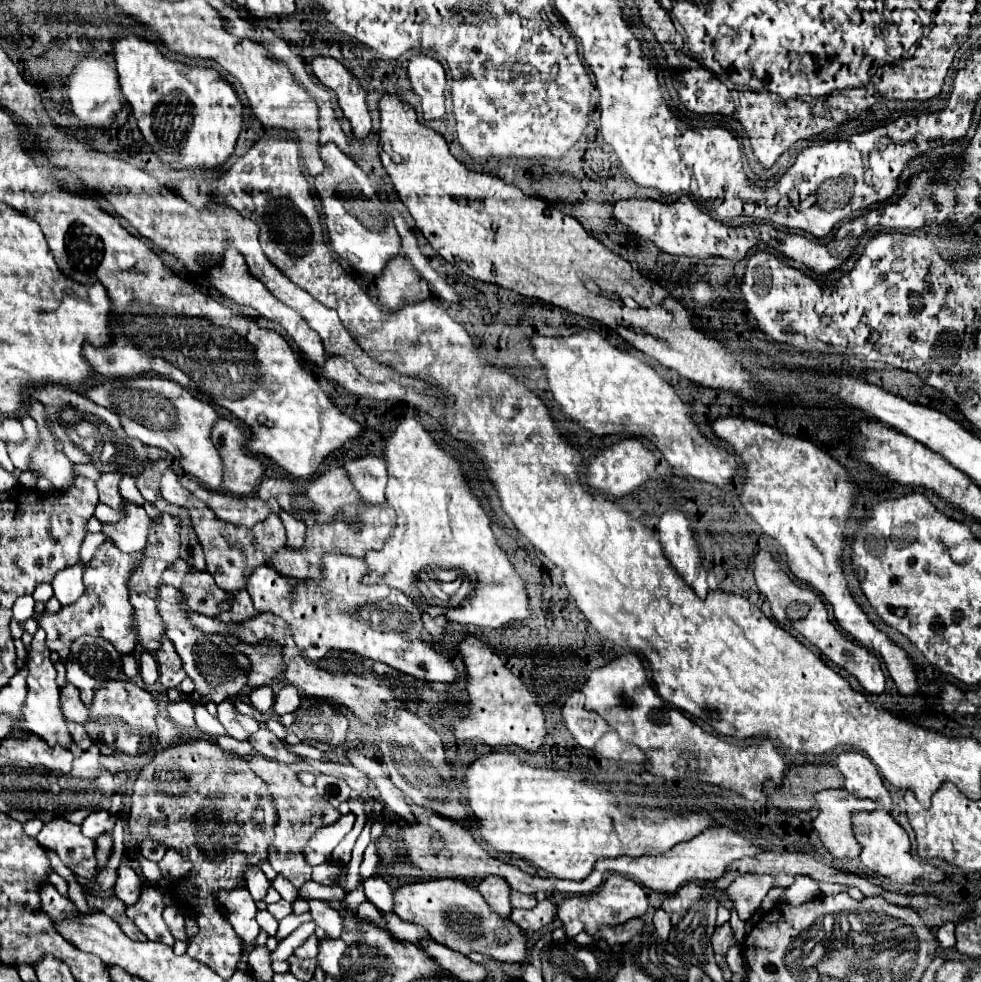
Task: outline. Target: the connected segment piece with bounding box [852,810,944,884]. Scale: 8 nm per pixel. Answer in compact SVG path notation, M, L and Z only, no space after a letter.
M884 810L854 812L852 814L852 830L854 830L854 836L856 836L860 848L862 848L860 860L872 874L886 876L898 884L912 884L912 880L916 880L916 878L930 880L930 882L944 880L944 874L938 868L930 866L924 860L912 858L908 834L904 832L904 828L900 824L896 824L892 820L892 816L888 812L884 812Z

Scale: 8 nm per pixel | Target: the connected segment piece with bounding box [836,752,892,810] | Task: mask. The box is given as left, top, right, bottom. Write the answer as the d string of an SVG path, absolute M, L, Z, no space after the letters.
M844 752L836 758L836 766L846 778L844 788L856 798L870 798L880 808L890 810L892 798L884 786L882 776L876 772L876 766L858 752Z

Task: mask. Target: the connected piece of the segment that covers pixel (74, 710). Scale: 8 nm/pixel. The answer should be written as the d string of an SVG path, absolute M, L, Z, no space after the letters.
M72 684L60 686L60 708L66 720L84 724L88 720L88 706L80 702L80 692Z

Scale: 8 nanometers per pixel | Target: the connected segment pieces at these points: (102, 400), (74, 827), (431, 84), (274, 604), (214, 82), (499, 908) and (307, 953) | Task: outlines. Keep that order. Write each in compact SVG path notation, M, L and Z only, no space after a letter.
M146 376L146 384L138 382L142 378L126 380L128 382L122 384L114 380L104 382L102 386L92 386L86 390L86 396L96 404L116 412L130 438L138 438L146 446L168 452L174 460L180 462L186 474L202 480L206 488L218 490L222 486L222 460L210 440L210 428L218 420L218 412L210 404L194 398L186 388L172 380L150 376Z
M56 818L44 824L36 840L44 848L54 850L74 874L88 880L96 878L96 842L86 838L78 824L72 824L66 818Z
M416 56L408 64L408 76L412 90L422 98L422 110L426 120L436 120L444 116L444 92L446 92L446 72L442 64L430 56Z
M342 554L322 556L320 582L286 578L268 566L260 566L248 578L246 592L258 612L278 614L292 626L298 654L310 662L328 658L330 652L352 652L418 680L454 682L458 674L450 660L428 648L420 638L420 608L396 588L362 584L360 576L366 570L362 558Z
M136 34L122 36L114 42L114 56L120 74L120 86L124 98L128 100L136 124L144 140L152 146L152 152L172 170L192 170L192 168L220 168L228 156L234 152L240 128L242 128L242 104L234 88L220 78L212 68L186 66L172 62L160 54L156 42L148 42Z
M488 876L484 878L480 884L478 884L478 890L480 894L484 896L484 900L488 902L488 906L498 912L500 916L508 918L510 912L512 912L512 906L510 906L510 888L508 884L500 878L500 876Z
M316 934L308 936L308 940L294 950L294 956L298 956L298 958L314 958L316 954L318 954L318 938L316 938Z

